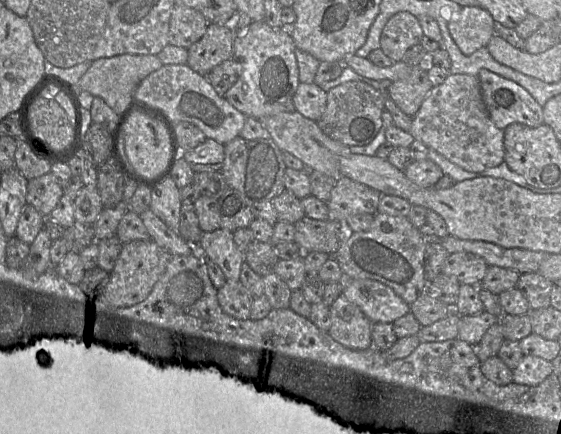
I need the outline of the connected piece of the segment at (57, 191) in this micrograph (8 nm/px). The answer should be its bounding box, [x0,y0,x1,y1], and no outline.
[26,171,63,216]

